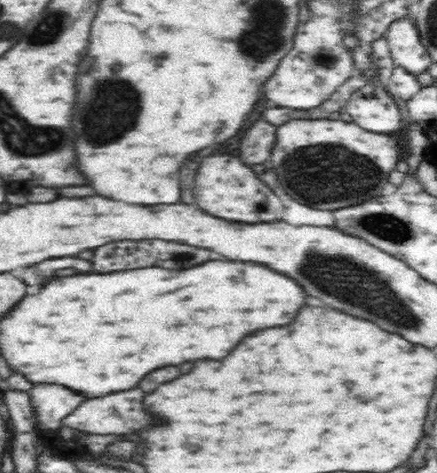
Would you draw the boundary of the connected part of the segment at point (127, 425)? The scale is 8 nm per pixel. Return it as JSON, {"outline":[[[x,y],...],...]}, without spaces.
{"outline":[[[134,389],[134,391],[122,391],[122,393],[106,395],[102,399],[86,399],[76,407],[76,411],[72,411],[68,417],[62,419],[62,427],[98,435],[130,433],[132,429],[140,429],[148,423],[148,415],[142,411],[142,403],[140,403],[142,395],[144,395],[142,389]]]}

